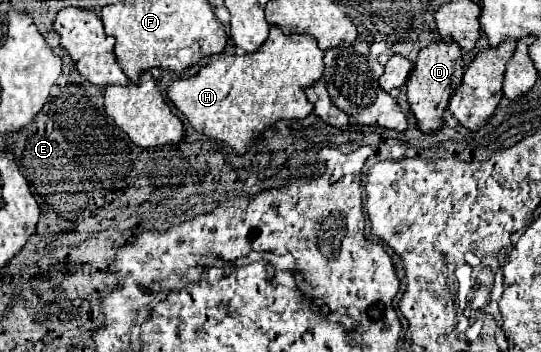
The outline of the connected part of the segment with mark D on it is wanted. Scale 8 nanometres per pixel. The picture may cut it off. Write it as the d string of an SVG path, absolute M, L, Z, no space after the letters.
M439 41L419 51L413 77L409 77L407 81L407 103L417 119L417 127L423 133L435 133L443 127L443 113L455 87L459 87L461 77L463 77L463 57L459 45L455 43L445 45L443 41Z

